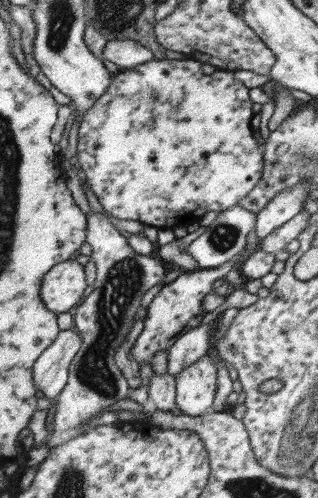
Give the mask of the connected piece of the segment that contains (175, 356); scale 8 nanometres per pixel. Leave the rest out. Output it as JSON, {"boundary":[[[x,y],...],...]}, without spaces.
{"boundary":[[[214,322],[198,326],[180,335],[168,350],[168,373],[176,377],[182,370],[207,354],[210,346],[210,330]]]}

